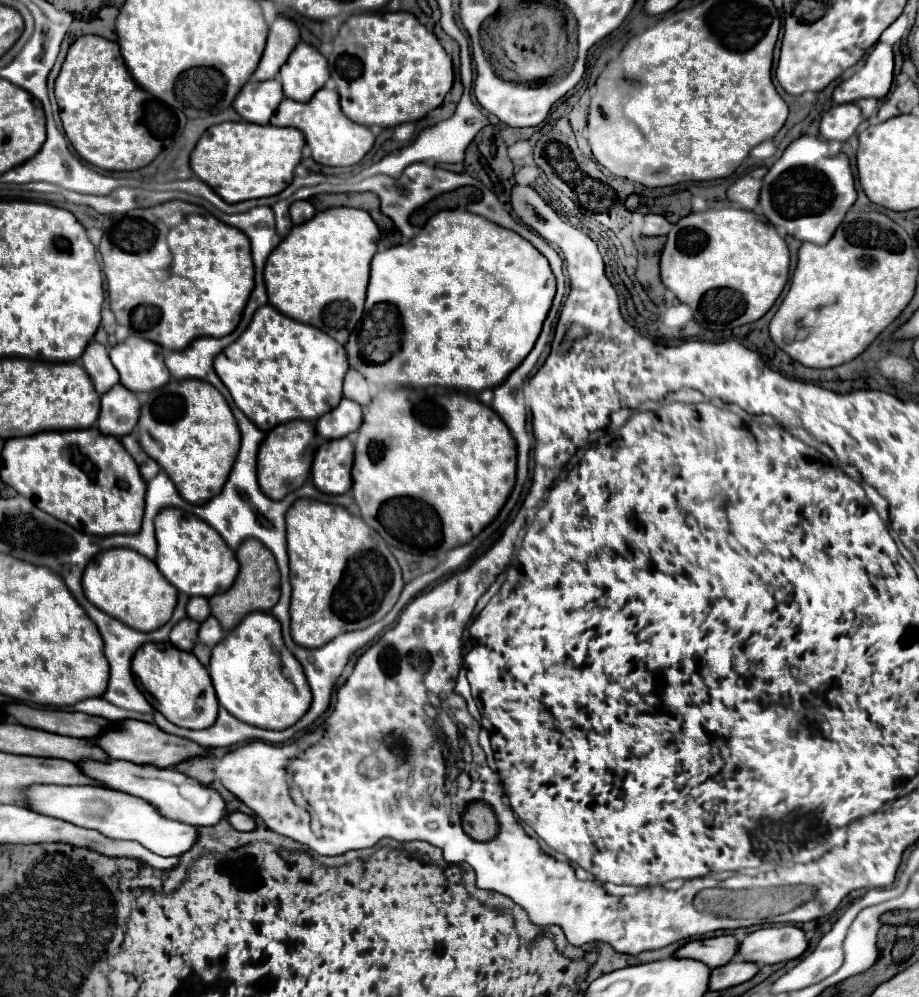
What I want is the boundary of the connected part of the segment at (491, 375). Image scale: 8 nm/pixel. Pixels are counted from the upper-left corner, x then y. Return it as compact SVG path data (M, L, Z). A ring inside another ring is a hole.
M466 208L441 210L435 216L431 216L427 220L427 224L423 226L423 230L415 238L411 238L407 244L399 244L399 246L387 248L383 252L377 252L373 256L373 262L371 262L371 280L369 280L369 288L367 288L367 302L365 302L367 306L365 308L371 312L377 304L385 302L385 304L393 304L399 310L399 316L403 316L403 332L405 332L405 340L403 340L401 350L395 356L391 356L387 362L373 364L373 362L363 360L363 356L359 352L359 342L357 342L355 334L351 334L351 338L347 342L349 366L363 370L363 374L369 378L369 382L379 384L379 386L385 386L389 382L401 382L401 384L409 387L444 386L461 390L475 390L475 392L495 388L509 376L509 372L513 372L523 362L527 352L531 352L531 348L533 348L533 344L541 332L543 320L551 308L553 296L555 296L555 276L547 264L547 258L531 242L523 240L517 232L511 232L499 224L493 224L491 220L487 220L483 216L475 216Z

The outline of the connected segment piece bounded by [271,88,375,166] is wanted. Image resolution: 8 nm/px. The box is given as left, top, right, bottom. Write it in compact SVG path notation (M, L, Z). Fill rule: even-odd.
M321 88L309 102L297 102L291 98L285 98L277 112L271 116L273 126L291 126L303 132L305 141L311 152L313 160L325 166L353 166L357 164L371 148L375 142L373 132L367 126L359 126L351 122L339 106L339 96L335 90Z

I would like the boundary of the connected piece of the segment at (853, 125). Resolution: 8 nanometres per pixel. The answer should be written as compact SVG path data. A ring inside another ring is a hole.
M835 104L823 114L819 124L819 136L825 140L845 142L855 134L861 122L861 110L855 104Z

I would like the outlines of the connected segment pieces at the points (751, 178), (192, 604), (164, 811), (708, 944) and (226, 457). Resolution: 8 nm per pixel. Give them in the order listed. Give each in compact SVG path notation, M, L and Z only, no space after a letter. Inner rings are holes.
M755 168L749 174L745 174L743 178L739 178L735 184L731 184L727 188L727 198L731 202L737 202L745 210L753 210L759 200L759 190L761 190L765 172L767 172L767 168Z
M191 598L189 600L189 604L187 604L187 616L191 618L191 620L195 620L195 622L203 622L207 616L211 614L211 610L209 610L209 602L207 602L207 598Z
M81 760L77 762L77 768L91 780L99 782L101 786L117 792L131 794L135 798L141 798L149 802L163 818L169 820L181 820L185 824L193 826L213 826L217 824L225 814L225 802L223 798L203 784L199 784L195 778L189 778L181 772L175 772L173 768L149 768L149 766L133 766L123 760L111 760L111 762L97 762L97 760Z
M717 936L717 938L703 938L703 940L693 940L681 946L675 956L677 958L693 958L709 968L719 968L727 964L735 952L739 950L739 942L735 936Z
M201 380L169 382L163 388L151 392L149 400L141 408L137 430L141 448L163 468L163 472L167 472L179 494L191 504L205 504L221 492L241 448L241 434L225 398L215 386Z

